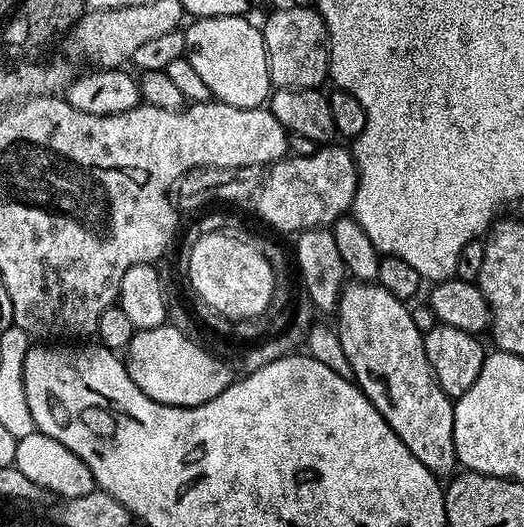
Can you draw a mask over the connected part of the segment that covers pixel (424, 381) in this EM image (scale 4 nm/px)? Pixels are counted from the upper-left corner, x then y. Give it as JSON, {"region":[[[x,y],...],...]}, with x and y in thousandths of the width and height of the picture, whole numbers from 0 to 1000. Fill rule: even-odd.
{"region":[[[668,533],[653,548],[651,565],[639,590],[643,613],[643,643],[651,655],[649,677],[658,677],[662,693],[674,700],[672,715],[691,744],[704,753],[708,767],[739,797],[739,805],[777,843],[784,865],[800,873],[830,901],[863,901],[874,890],[868,835],[865,833],[865,774],[866,757],[855,755],[838,736],[826,712],[823,691],[811,666],[811,638],[792,622],[792,607],[784,607],[784,586],[775,575],[763,573],[739,546],[721,543],[718,535]]]}

